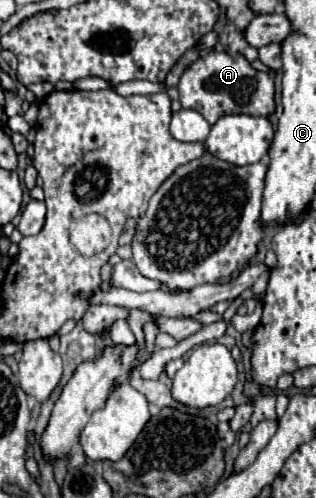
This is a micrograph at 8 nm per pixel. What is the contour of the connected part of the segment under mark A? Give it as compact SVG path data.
M211 51L201 55L193 65L189 65L177 85L179 101L183 109L199 111L211 125L223 115L253 115L269 117L275 113L275 87L269 73L255 71L251 63L235 53L217 53Z

